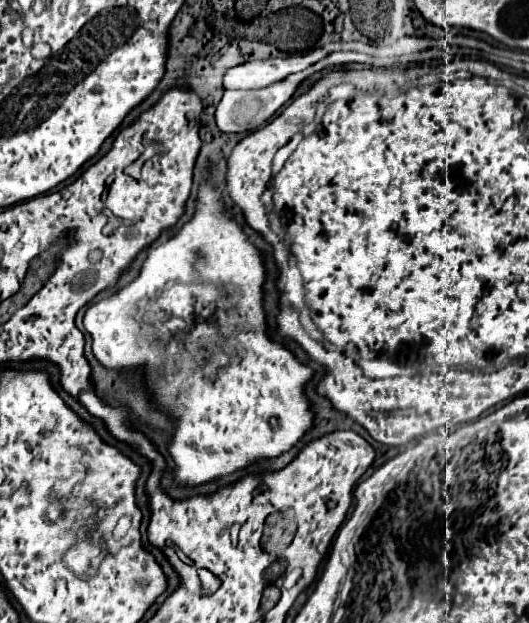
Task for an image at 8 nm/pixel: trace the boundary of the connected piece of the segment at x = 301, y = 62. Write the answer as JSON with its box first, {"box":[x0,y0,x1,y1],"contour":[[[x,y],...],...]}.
{"box":[224,42,342,90],"contour":[[[342,42],[328,44],[316,52],[310,52],[306,56],[294,56],[294,58],[270,58],[270,60],[256,60],[246,62],[240,66],[234,66],[224,76],[224,88],[228,90],[254,90],[254,88],[266,88],[270,84],[276,84],[284,80],[290,74],[296,74],[318,60],[326,58],[328,52],[342,50]]]}

